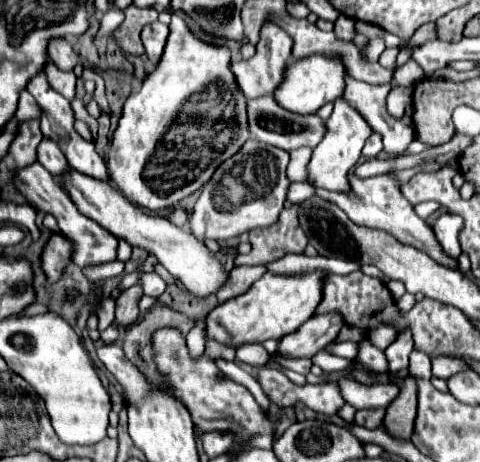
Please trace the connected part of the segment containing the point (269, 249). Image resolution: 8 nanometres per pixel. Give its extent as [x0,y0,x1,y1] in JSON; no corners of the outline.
[234,205,308,267]

